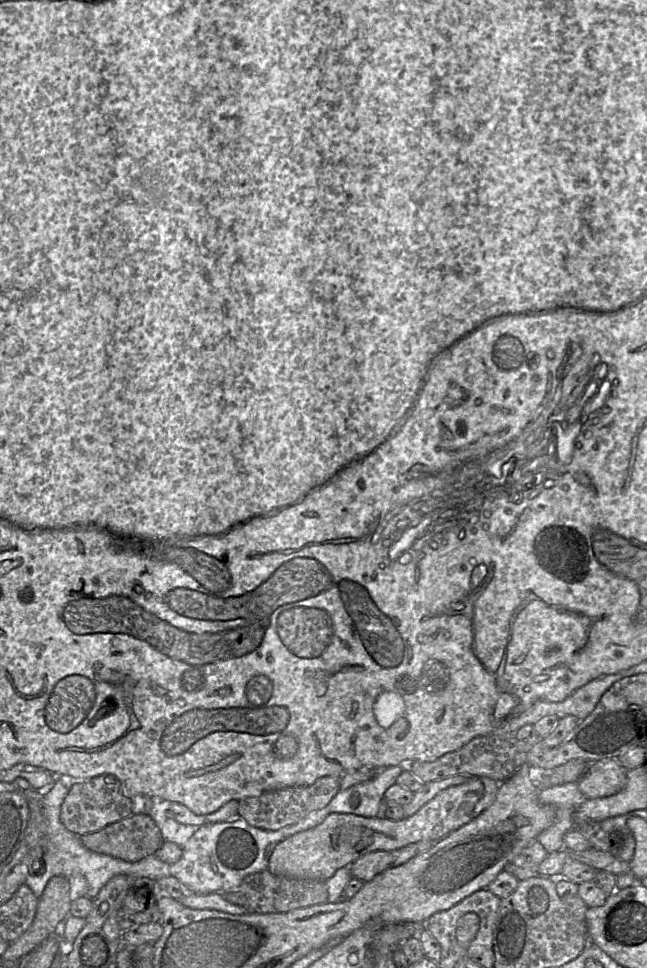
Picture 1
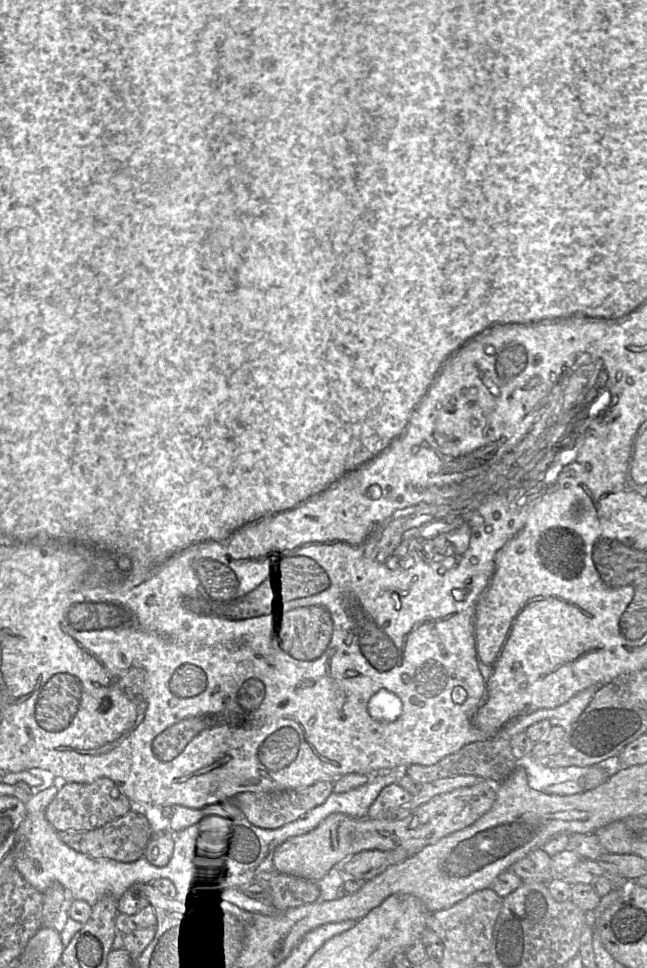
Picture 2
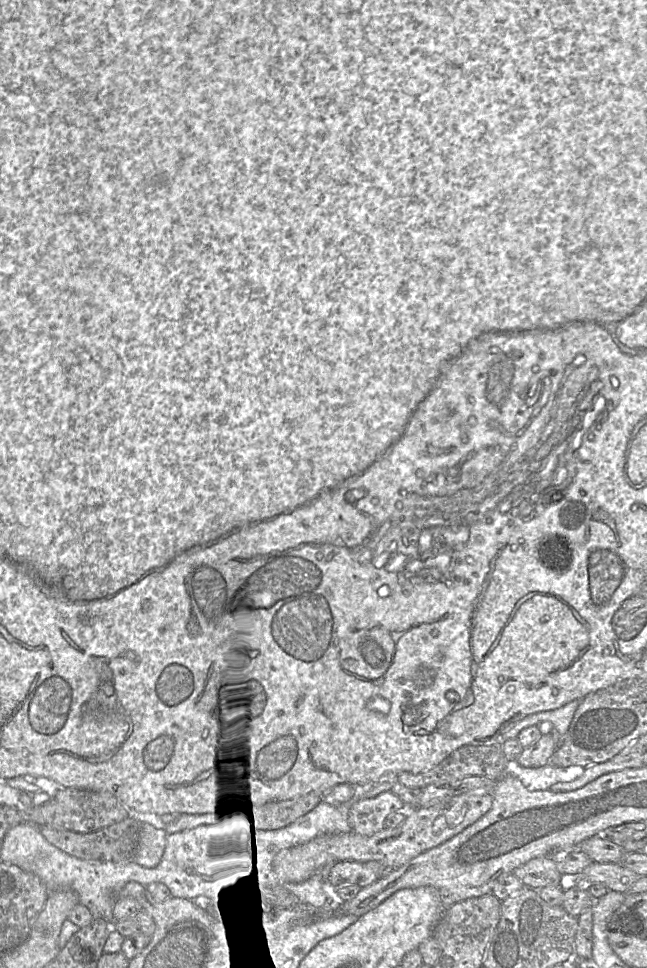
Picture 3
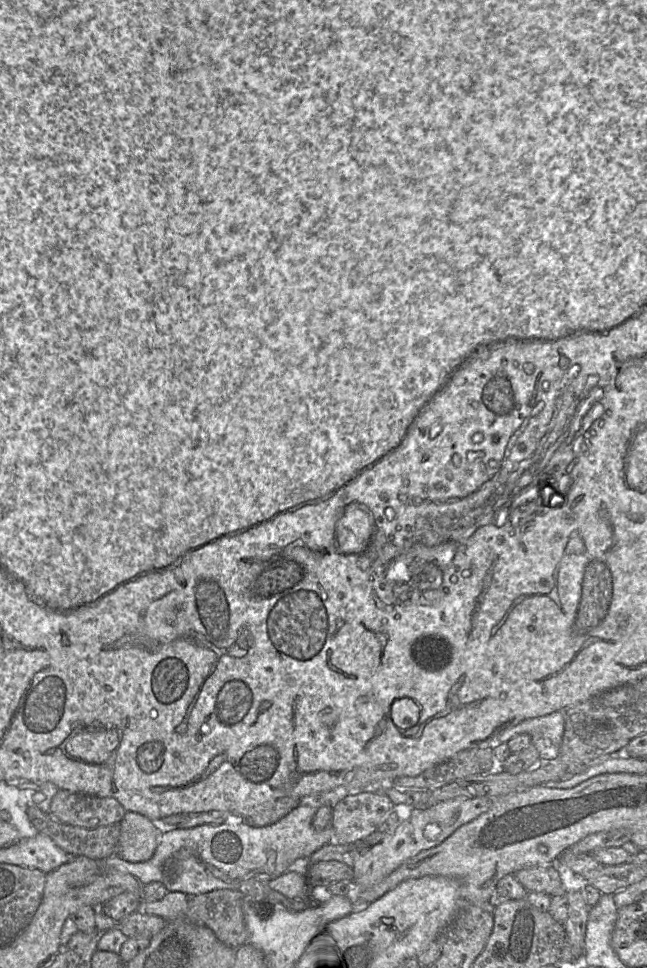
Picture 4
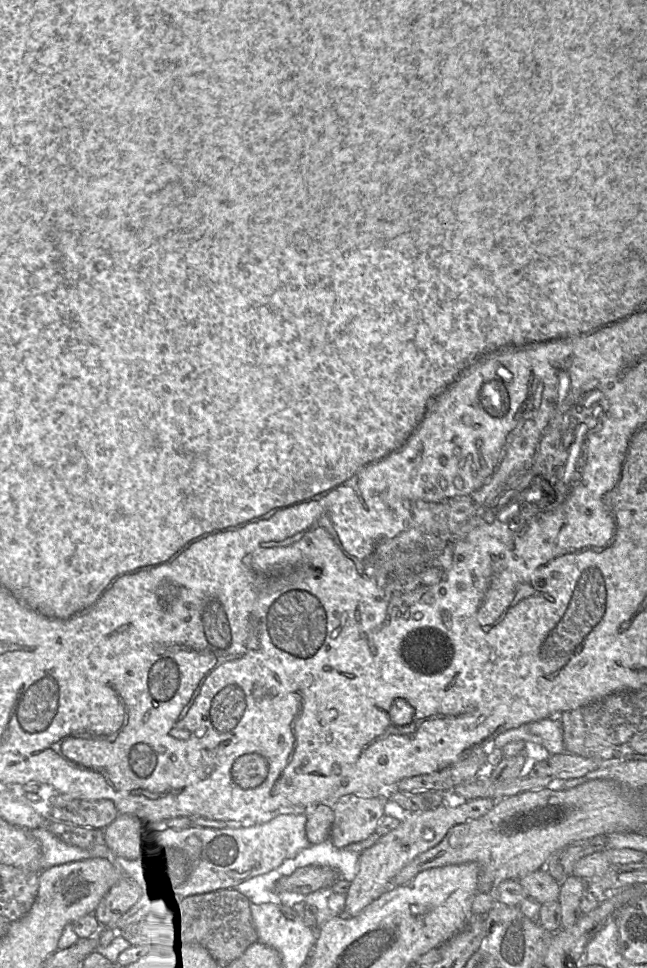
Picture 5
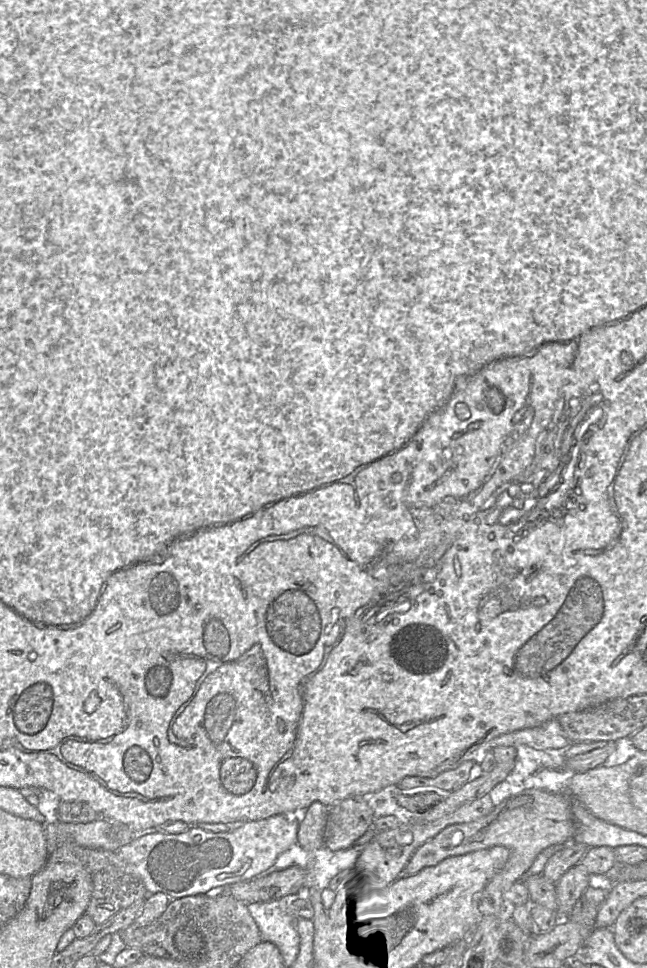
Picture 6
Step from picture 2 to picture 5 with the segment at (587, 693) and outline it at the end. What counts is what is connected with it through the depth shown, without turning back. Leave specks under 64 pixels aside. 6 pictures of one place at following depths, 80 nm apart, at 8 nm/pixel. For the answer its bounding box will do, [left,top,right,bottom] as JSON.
[491,716,565,755]

